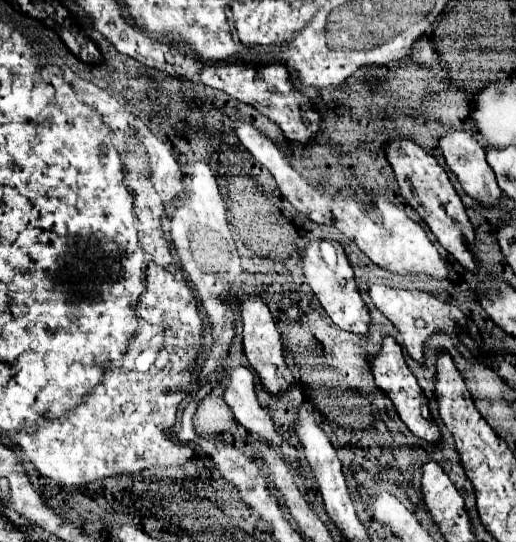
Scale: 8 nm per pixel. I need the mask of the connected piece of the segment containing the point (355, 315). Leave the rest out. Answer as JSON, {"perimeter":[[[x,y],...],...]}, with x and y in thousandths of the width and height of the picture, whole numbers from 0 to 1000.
{"perimeter":[[[643,441],[597,445],[597,452],[589,452],[589,459],[585,459],[585,496],[589,496],[593,522],[601,526],[601,533],[616,548],[620,563],[632,570],[632,577],[655,603],[663,603],[678,614],[713,614],[717,581],[694,541],[694,530],[686,518],[686,500],[678,493],[678,482],[659,448],[651,448]]]}

